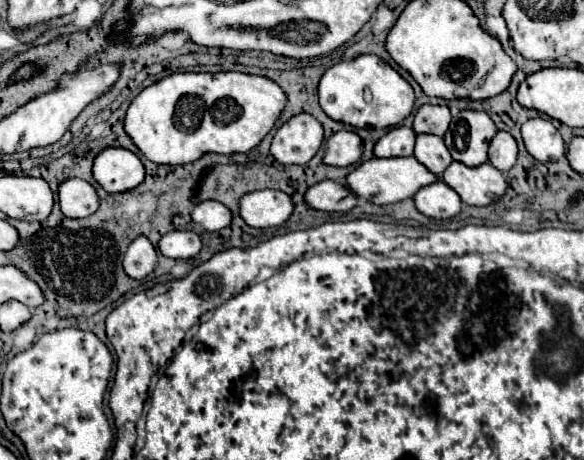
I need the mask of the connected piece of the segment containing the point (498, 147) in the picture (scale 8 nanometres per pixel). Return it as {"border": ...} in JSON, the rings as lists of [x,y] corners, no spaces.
{"border":[[[499,131],[489,145],[489,163],[499,171],[509,171],[515,165],[517,143],[507,131]]]}

